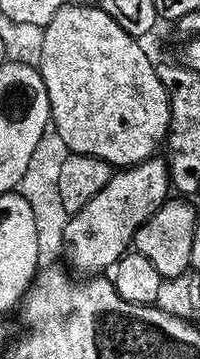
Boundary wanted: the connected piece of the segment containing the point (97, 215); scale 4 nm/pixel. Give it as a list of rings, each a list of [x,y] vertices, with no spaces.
[[[155,156],[135,166],[115,169],[108,184],[100,188],[100,192],[96,192],[92,200],[88,200],[88,204],[84,204],[80,212],[69,215],[63,232],[65,257],[70,257],[71,264],[82,270],[78,272],[109,271],[114,263],[131,249],[134,233],[160,209],[163,202],[167,201],[169,194],[166,193],[171,193],[171,190],[170,168],[165,157]]]

